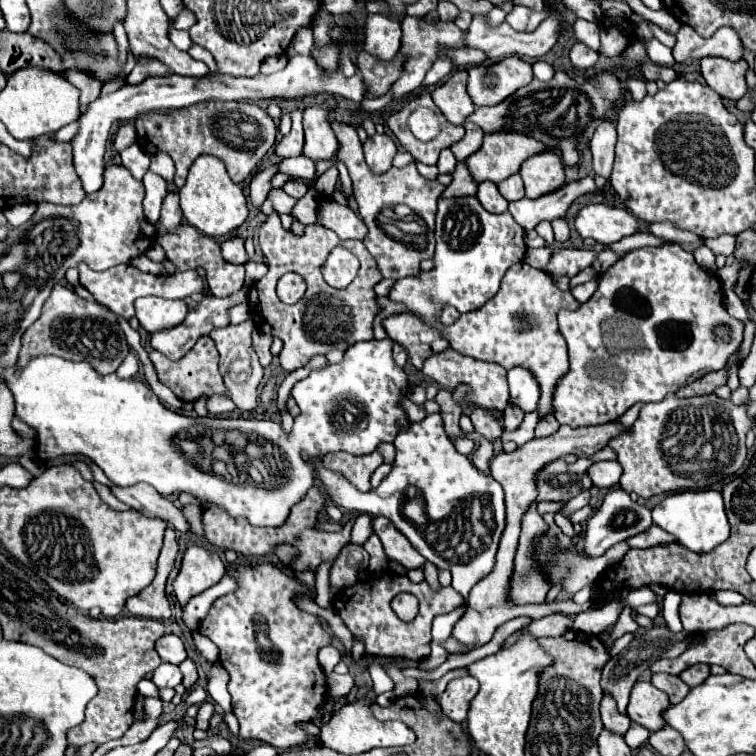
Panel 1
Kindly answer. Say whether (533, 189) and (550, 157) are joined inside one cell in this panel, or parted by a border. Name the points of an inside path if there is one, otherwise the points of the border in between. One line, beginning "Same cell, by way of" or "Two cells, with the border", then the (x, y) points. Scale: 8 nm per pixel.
Same cell, by way of (546, 182), (542, 173)

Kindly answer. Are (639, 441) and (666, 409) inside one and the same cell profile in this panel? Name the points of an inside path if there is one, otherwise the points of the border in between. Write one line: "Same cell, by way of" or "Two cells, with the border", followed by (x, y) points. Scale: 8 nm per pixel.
Same cell, by way of (658, 424)

